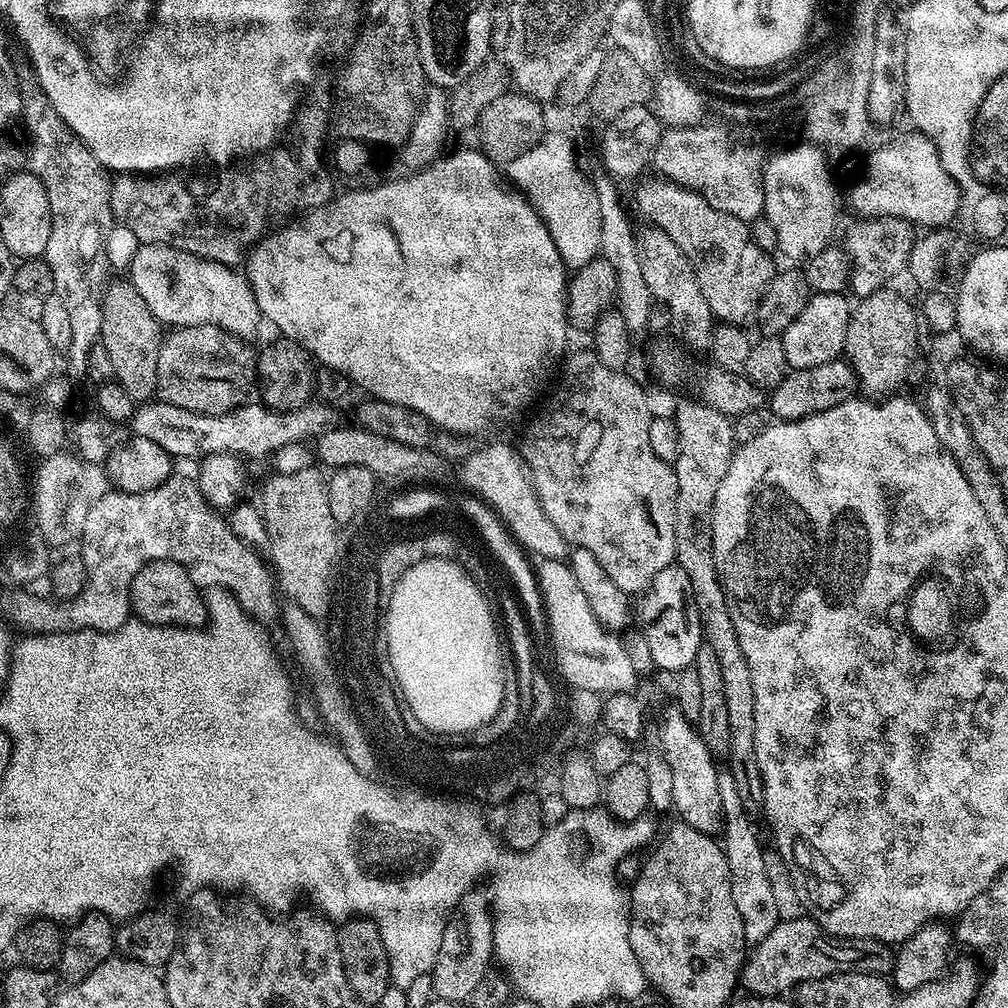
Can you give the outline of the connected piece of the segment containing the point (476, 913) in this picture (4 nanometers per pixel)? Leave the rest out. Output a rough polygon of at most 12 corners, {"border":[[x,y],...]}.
{"border":[[469,894],[430,973],[441,1000],[468,1002],[493,963],[490,904]]}

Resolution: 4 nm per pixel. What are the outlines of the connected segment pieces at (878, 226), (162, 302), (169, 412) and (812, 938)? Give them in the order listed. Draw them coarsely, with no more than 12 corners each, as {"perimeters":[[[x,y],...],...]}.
{"perimeters":[[[869,217],[846,236],[851,295],[881,291],[907,269],[916,230]],[[137,249],[127,275],[161,325],[251,341],[252,287],[225,264]],[[144,402],[135,435],[173,458],[249,461],[315,441],[329,405],[276,412],[245,402],[223,416]],[[781,919],[740,984],[776,998],[834,972],[891,973],[893,945]]]}

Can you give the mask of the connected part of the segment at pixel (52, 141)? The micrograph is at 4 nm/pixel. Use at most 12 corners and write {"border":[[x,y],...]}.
{"border":[[44,93],[27,167],[50,201],[42,258],[70,317],[68,372],[100,343],[112,178]]}

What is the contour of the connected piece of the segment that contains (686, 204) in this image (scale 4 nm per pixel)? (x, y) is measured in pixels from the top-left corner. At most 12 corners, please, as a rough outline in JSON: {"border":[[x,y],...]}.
{"border":[[663,178],[636,208],[686,254],[713,317],[747,325],[778,271],[749,221]]}

